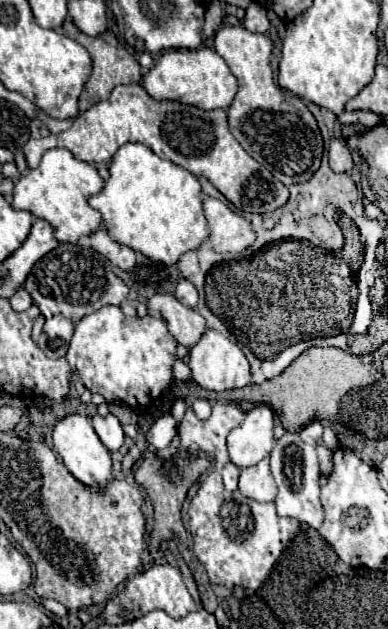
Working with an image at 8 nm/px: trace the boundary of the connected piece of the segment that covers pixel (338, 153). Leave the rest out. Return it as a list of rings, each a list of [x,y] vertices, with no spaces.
[[[333,139],[331,147],[329,147],[329,163],[331,169],[335,173],[347,173],[353,167],[353,159],[351,159],[351,151],[345,145],[343,139]]]

